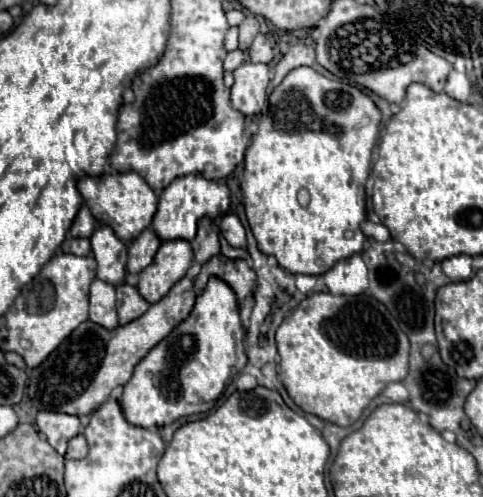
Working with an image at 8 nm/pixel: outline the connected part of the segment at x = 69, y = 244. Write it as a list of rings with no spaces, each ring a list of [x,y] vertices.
[[[67,238],[63,244],[63,250],[75,256],[89,256],[91,244],[89,244],[89,238]]]

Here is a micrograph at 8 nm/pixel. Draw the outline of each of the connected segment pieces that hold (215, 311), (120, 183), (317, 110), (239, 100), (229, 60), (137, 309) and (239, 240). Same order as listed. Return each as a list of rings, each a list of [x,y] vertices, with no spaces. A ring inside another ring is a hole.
[[[211,276],[205,290],[197,296],[191,314],[177,324],[149,354],[135,366],[131,380],[123,386],[121,408],[131,424],[139,424],[141,428],[165,426],[183,416],[201,414],[215,406],[217,398],[225,390],[227,384],[237,376],[237,372],[247,364],[245,354],[245,328],[239,318],[239,302],[233,288],[217,276]]]
[[[137,172],[125,174],[103,174],[103,176],[85,176],[77,184],[85,204],[89,206],[91,214],[101,222],[113,228],[115,236],[123,242],[135,240],[139,232],[143,232],[157,210],[157,194],[147,186],[147,182]]]
[[[299,66],[283,78],[271,92],[269,114],[259,122],[259,132],[245,152],[245,170],[241,178],[245,214],[263,254],[275,256],[279,266],[291,274],[319,276],[337,260],[363,250],[367,238],[359,226],[367,216],[365,184],[371,170],[379,124],[381,110],[367,94],[351,84],[325,78],[309,66]]]
[[[245,62],[235,72],[235,82],[231,86],[231,106],[245,116],[255,116],[267,104],[267,84],[269,66]]]
[[[233,50],[233,52],[229,52],[229,54],[225,56],[225,60],[223,60],[223,68],[233,72],[241,62],[243,62],[243,52],[241,52],[241,50]]]
[[[125,282],[117,288],[117,314],[119,314],[121,324],[127,324],[139,318],[143,312],[147,312],[149,306],[151,304],[139,294],[137,286]]]
[[[227,212],[227,214],[221,218],[219,228],[221,228],[223,236],[227,238],[227,242],[229,242],[231,246],[245,248],[245,228],[243,228],[241,220],[239,220],[233,212]]]

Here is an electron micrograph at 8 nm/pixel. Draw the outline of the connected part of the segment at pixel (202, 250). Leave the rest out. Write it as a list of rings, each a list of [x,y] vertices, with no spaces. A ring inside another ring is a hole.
[[[201,218],[199,220],[199,228],[197,228],[197,236],[191,242],[193,252],[195,252],[195,260],[199,264],[203,264],[203,260],[209,260],[211,256],[217,256],[219,250],[219,238],[215,232],[215,224],[211,218]]]

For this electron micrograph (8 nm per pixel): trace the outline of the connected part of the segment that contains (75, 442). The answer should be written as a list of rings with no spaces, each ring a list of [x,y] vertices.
[[[75,436],[69,440],[69,446],[67,446],[67,452],[65,452],[65,458],[75,458],[75,460],[81,460],[85,458],[89,452],[89,446],[87,446],[87,440],[85,436]]]

